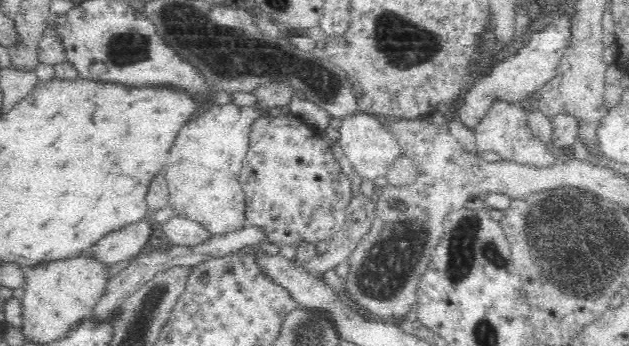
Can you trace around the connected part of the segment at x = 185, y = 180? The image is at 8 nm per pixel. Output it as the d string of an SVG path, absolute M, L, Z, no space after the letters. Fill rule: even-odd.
M216 104L181 126L165 164L165 178L171 192L169 204L176 216L181 214L199 222L212 235L239 232L248 226L236 178L248 149L250 126L261 114L250 106Z

